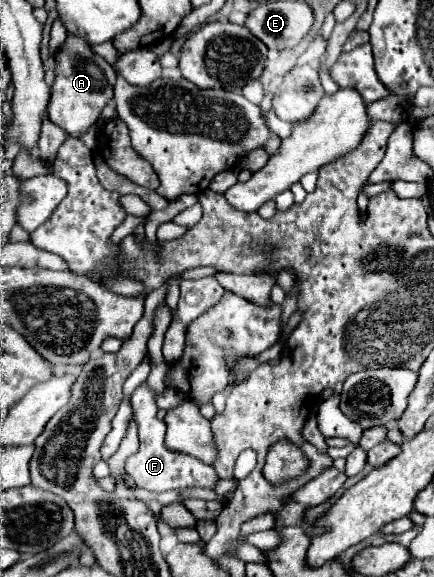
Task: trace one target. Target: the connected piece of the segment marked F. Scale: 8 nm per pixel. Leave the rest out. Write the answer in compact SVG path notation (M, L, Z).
M142 384L136 388L132 394L132 408L134 416L138 422L138 436L140 436L140 448L136 454L132 454L126 460L126 474L136 482L136 486L152 490L152 492L166 492L166 490L178 490L178 488L208 488L212 490L218 484L218 476L212 466L186 456L186 454L176 454L170 452L164 446L164 434L166 434L166 424L164 420L156 418L156 402L154 402L154 392Z

